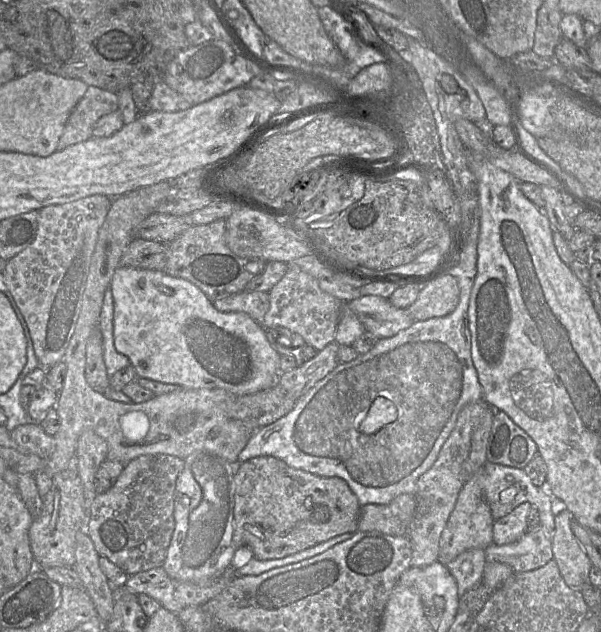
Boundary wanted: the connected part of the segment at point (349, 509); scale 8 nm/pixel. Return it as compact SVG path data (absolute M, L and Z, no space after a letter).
M258 456L237 463L234 473L234 548L248 547L258 560L279 559L344 533L355 533L360 503L339 477L321 477L288 466L273 456Z

